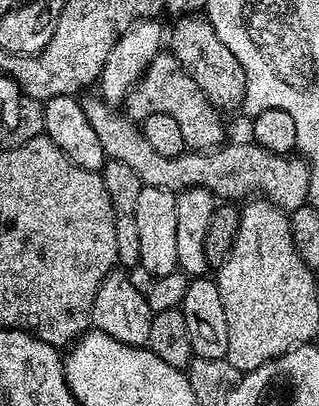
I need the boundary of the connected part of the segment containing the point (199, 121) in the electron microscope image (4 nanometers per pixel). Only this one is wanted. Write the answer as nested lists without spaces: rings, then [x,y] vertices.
[[[161,53],[154,57],[154,61],[150,61],[144,76],[132,86],[130,93],[124,98],[122,107],[132,117],[143,117],[154,113],[166,113],[174,117],[182,132],[185,148],[194,151],[210,151],[213,147],[221,146],[226,139],[225,116],[220,108],[215,107],[208,100],[206,93],[198,89],[194,77],[190,77],[190,73],[186,73],[186,69],[182,69],[178,60],[170,53]]]

